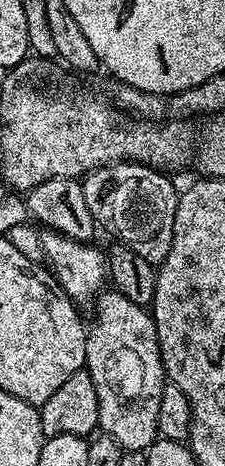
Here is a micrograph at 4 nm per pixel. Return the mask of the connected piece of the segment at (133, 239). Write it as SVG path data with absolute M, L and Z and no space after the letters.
M110 163L96 168L81 180L84 201L95 224L114 227L125 246L155 265L162 264L168 257L168 249L172 249L180 194L179 188L174 188L173 181L166 175L169 174L144 163Z

